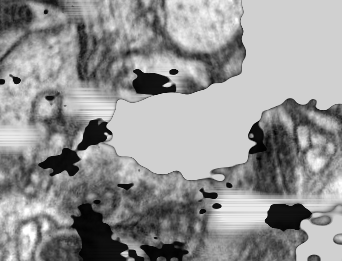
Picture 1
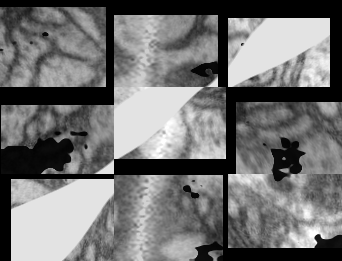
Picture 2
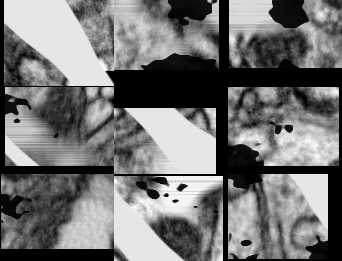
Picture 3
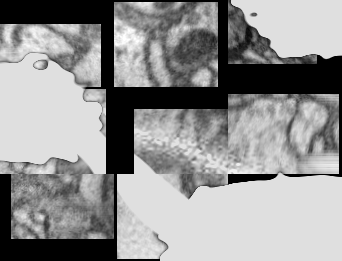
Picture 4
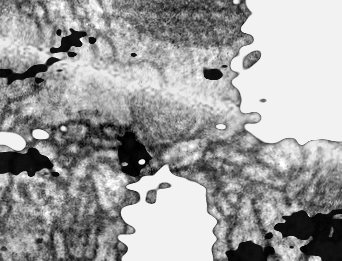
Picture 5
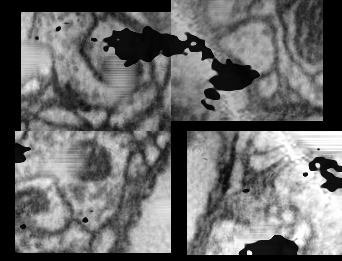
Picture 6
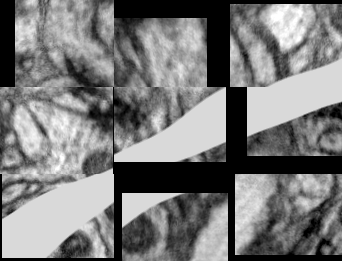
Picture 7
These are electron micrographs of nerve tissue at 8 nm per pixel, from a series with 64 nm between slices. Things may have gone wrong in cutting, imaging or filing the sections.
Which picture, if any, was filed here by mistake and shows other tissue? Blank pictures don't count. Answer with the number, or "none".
5

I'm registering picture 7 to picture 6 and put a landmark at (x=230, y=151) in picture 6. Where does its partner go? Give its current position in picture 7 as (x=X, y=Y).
(x=276, y=188)

